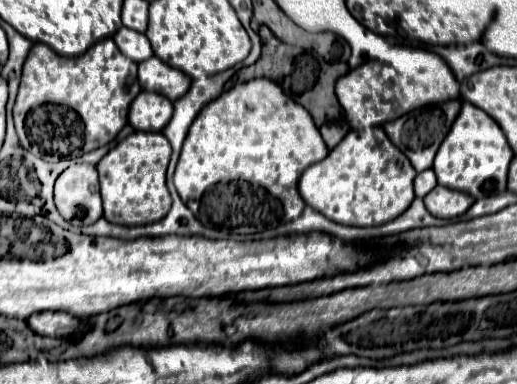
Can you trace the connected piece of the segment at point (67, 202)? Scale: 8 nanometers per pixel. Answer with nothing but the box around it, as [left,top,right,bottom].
[55,163,103,225]

